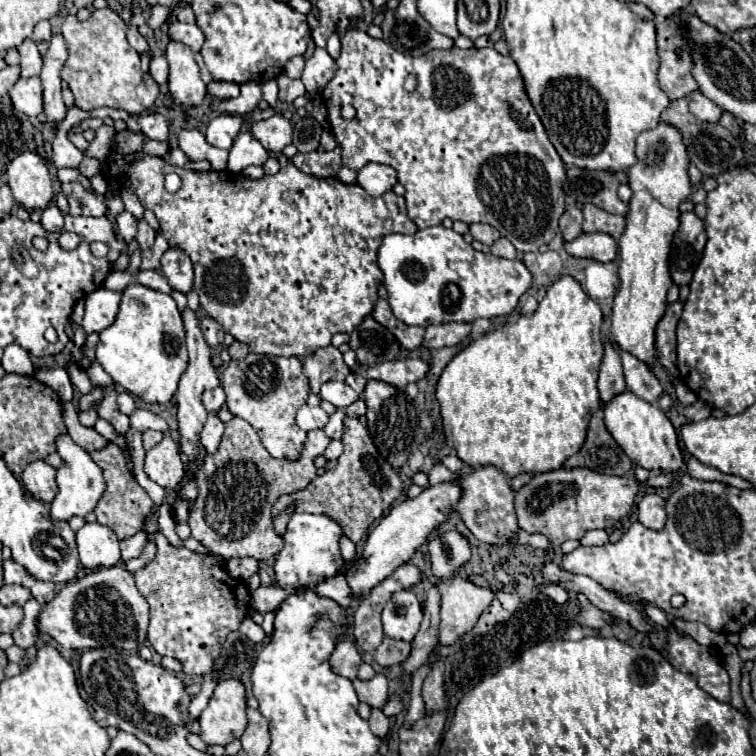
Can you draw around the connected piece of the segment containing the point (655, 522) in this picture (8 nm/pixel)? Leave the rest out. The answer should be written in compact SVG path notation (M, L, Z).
M646 493L638 503L638 521L652 531L662 531L666 519L668 517L666 517L664 499L658 497L656 493Z

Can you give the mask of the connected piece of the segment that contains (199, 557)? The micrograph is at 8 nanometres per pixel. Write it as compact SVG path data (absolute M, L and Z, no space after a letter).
M148 533L148 541L154 541L154 543L156 543L156 555L154 555L154 559L150 559L150 561L146 563L146 567L142 567L142 569L138 569L138 571L134 573L136 587L138 587L138 591L146 597L146 601L148 601L148 605L150 605L148 643L156 649L156 653L166 655L166 657L174 657L174 659L182 661L182 665L184 665L184 673L190 673L190 675L206 675L206 673L212 673L212 671L214 671L214 663L216 663L216 659L220 657L220 651L222 651L222 645L224 645L228 633L236 631L236 629L240 627L240 623L244 621L244 617L246 617L246 609L248 609L248 601L250 601L250 591L248 591L248 587L246 587L244 581L234 579L234 577L228 573L228 569L226 569L226 561L224 561L222 557L214 555L214 553L198 553L198 551L190 551L190 549L172 547L172 545L168 543L168 539L166 539L162 533Z

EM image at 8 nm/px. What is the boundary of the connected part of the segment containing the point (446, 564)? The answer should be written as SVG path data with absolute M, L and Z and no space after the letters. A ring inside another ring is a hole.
M456 531L434 533L428 541L428 551L432 559L432 573L438 579L452 577L470 559L468 541Z

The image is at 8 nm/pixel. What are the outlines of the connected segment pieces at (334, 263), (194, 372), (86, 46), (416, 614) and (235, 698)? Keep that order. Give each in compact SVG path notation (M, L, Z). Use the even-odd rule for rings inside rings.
M128 129L116 133L108 175L110 179L120 181L120 173L130 171L132 191L146 209L154 211L160 221L160 231L170 247L182 249L194 265L204 267L202 275L194 275L200 307L236 341L246 343L250 353L302 359L312 351L330 345L332 335L352 333L364 317L374 311L378 301L382 273L376 265L376 249L380 247L380 241L390 233L412 235L418 231L406 213L404 197L398 197L394 191L372 197L360 185L344 185L336 177L318 179L302 173L294 163L288 163L276 175L264 175L262 179L248 179L242 173L228 171L172 167L160 157L150 155L140 155L132 165L126 165L122 153L140 153L144 141L144 135L136 135ZM168 173L178 173L182 179L182 187L176 193L164 189L164 177Z
M184 307L182 309L182 321L184 321L184 327L186 327L186 345L188 345L188 353L190 353L190 361L188 361L188 369L186 373L182 375L180 379L180 385L178 385L178 393L176 393L176 399L178 399L178 423L180 423L180 445L182 445L182 451L190 457L190 471L186 475L186 483L182 485L182 489L178 491L178 495L190 499L190 503L194 503L196 499L196 481L194 481L194 457L196 457L196 445L198 445L198 435L200 435L200 429L208 417L208 411L202 403L202 393L204 391L210 391L214 387L220 385L220 375L218 375L218 369L212 365L212 357L210 357L210 345L206 343L204 335L202 335L202 329L200 329L200 319L198 315L190 309L190 307Z
M110 7L94 11L90 19L80 21L76 15L66 15L62 23L62 37L68 47L68 59L60 73L62 81L68 83L74 93L74 103L82 111L98 107L124 109L130 115L144 115L152 109L160 87L140 67L140 55L128 45L124 21Z
M410 589L398 591L382 611L384 633L392 639L412 641L422 621L422 603Z
M240 679L218 681L214 695L198 719L206 745L228 745L246 729L246 691Z

